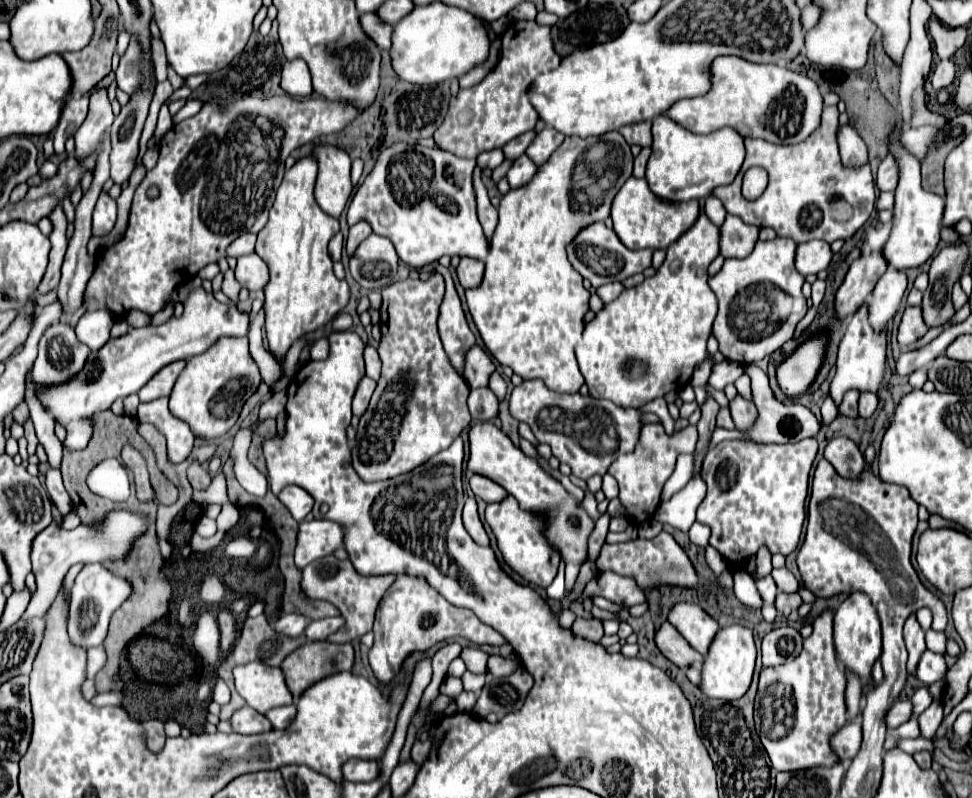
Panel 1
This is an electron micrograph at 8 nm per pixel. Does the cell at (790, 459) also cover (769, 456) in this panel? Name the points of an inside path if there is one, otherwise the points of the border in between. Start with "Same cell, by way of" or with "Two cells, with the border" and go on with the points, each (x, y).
Same cell, by way of (779, 465)

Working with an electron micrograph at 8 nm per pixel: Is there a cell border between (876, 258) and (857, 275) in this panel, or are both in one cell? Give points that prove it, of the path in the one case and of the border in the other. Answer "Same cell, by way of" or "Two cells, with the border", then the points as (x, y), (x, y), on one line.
Same cell, by way of (860, 265)

